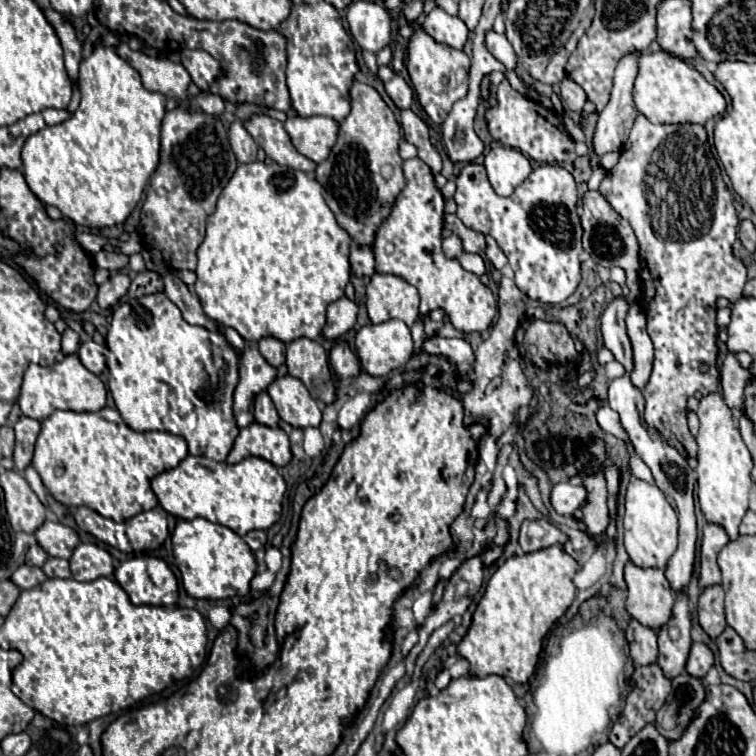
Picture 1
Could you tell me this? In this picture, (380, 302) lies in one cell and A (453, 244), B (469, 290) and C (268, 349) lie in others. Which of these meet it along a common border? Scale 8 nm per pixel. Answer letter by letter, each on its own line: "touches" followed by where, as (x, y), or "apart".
A: apart
B: touches (408, 283)
C: apart

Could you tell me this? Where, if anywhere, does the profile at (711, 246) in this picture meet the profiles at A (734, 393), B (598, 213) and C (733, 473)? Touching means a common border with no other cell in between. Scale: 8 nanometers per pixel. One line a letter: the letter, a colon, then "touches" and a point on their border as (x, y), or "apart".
A: touches (719, 376)
B: touches (634, 235)
C: touches (697, 446)

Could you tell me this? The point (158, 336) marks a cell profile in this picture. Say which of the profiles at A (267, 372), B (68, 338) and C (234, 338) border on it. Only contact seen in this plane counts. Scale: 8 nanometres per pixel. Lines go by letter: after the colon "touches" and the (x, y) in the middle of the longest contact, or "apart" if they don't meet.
A: touches (233, 394)
B: apart
C: touches (228, 342)

